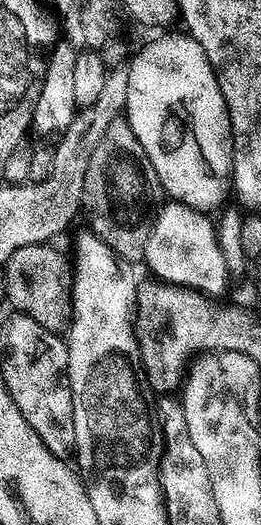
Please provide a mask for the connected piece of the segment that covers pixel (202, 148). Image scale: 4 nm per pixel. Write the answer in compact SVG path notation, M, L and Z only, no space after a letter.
M167 33L158 34L161 35L158 39L151 40L138 55L136 52L132 56L123 115L132 122L133 132L140 135L142 143L147 145L151 165L155 165L155 173L159 173L162 192L174 203L211 213L220 208L231 195L233 130L227 105L223 101L223 93L219 89L211 61L207 61L207 53L203 53L203 45L199 45L199 41L195 41L188 33L163 34Z

